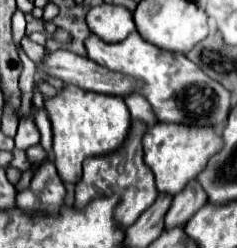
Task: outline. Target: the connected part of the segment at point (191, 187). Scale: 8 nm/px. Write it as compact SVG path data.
M193 179L179 195L173 197L173 203L165 215L165 229L183 227L205 203L207 203L207 195Z

